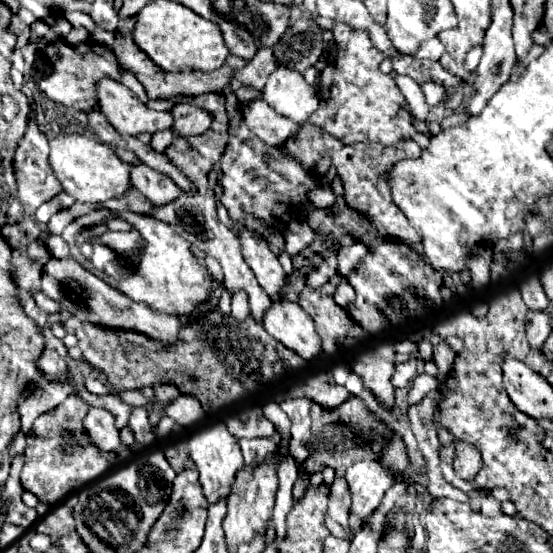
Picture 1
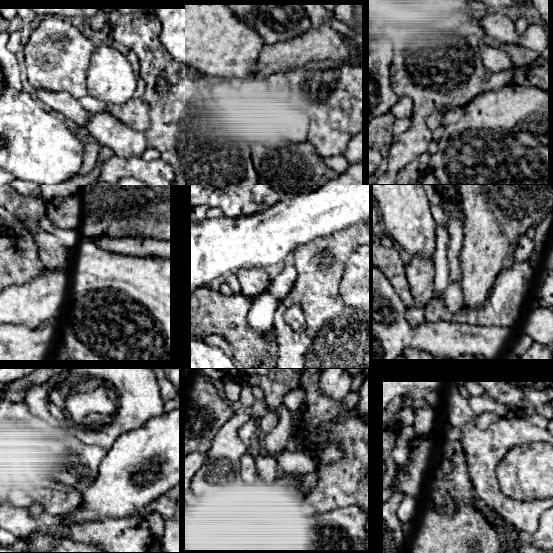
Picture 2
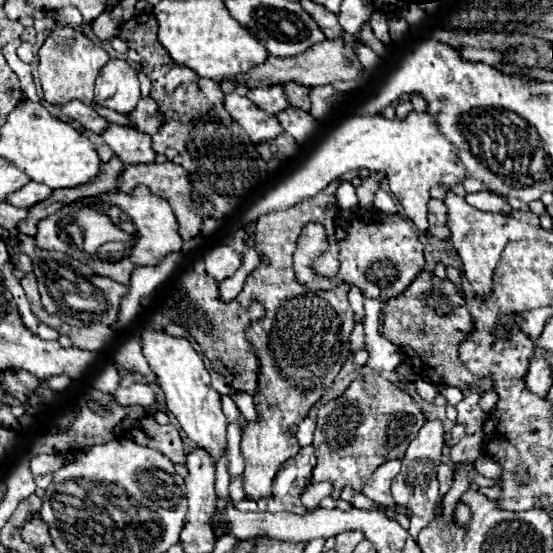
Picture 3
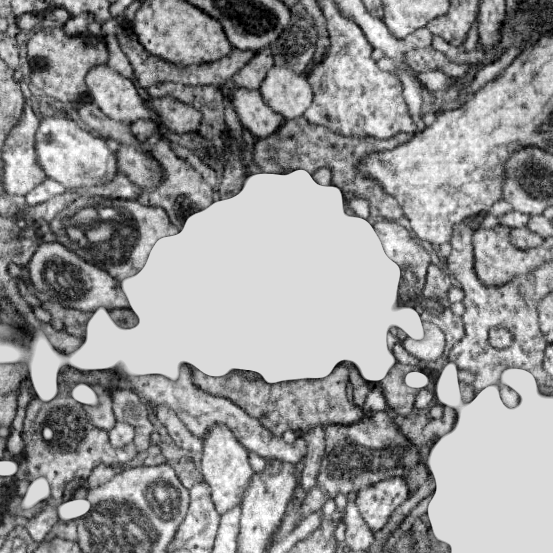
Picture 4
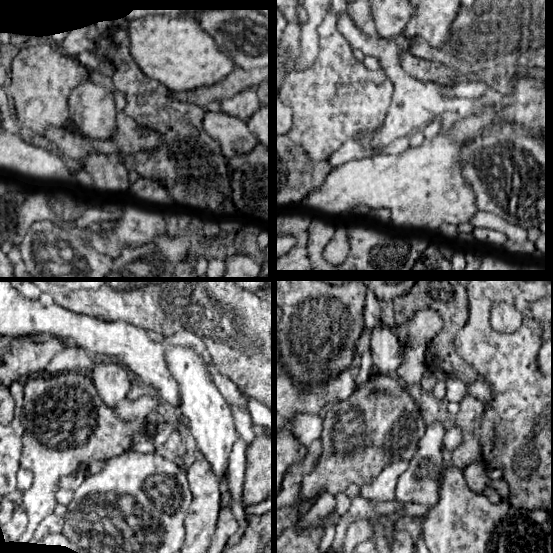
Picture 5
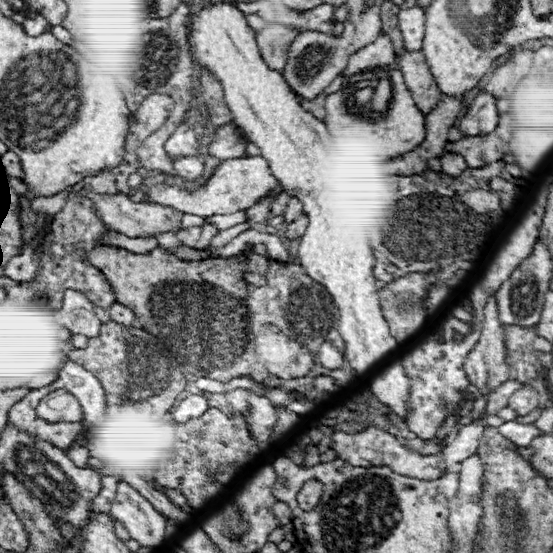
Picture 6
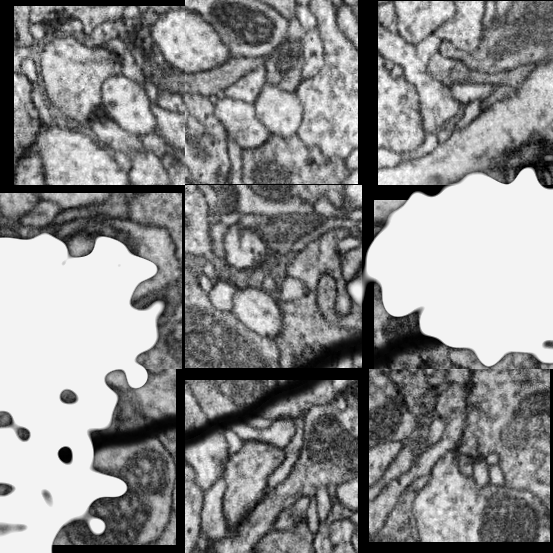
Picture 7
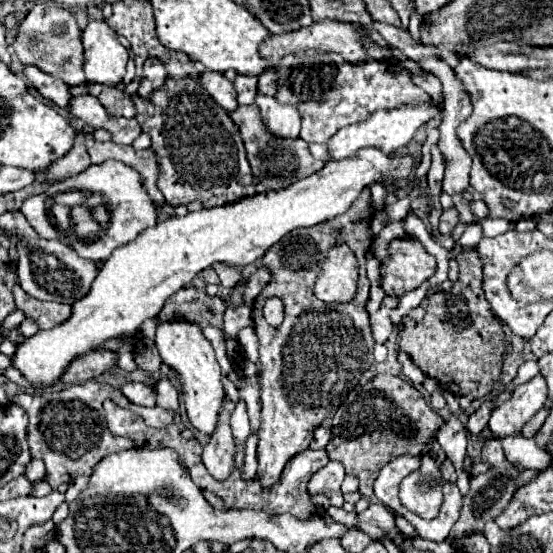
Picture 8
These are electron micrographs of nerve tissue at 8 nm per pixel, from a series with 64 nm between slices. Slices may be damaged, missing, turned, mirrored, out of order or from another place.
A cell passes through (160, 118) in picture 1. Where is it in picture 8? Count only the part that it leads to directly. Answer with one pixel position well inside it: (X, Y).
(105, 59)

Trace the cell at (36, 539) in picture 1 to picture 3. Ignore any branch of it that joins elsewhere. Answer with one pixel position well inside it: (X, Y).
(36, 532)

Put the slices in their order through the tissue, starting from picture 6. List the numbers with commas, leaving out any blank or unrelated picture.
6, 8, 2, 3, 5, 7, 4, 1

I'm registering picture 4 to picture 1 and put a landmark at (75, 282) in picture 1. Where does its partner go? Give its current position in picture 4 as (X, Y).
(67, 269)

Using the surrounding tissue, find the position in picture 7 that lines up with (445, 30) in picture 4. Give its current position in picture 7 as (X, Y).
(457, 39)

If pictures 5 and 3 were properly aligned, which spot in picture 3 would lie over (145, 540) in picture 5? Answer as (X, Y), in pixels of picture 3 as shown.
(136, 533)

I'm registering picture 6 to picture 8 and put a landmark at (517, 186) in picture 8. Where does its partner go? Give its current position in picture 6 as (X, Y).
(325, 509)

